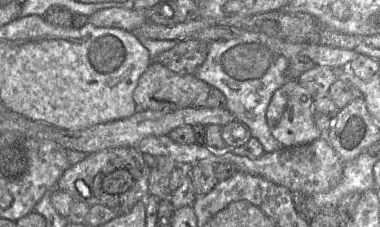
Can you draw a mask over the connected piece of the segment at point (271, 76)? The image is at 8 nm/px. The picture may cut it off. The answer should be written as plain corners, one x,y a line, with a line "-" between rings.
235,31
235,36
229,40
209,43
207,57
194,75
211,88
219,89
225,95
226,108
235,120
248,126
251,137
261,143
264,152
274,152
283,146
268,128
266,110
273,93
289,80
286,70
291,59
306,46
305,43
289,42
262,32

